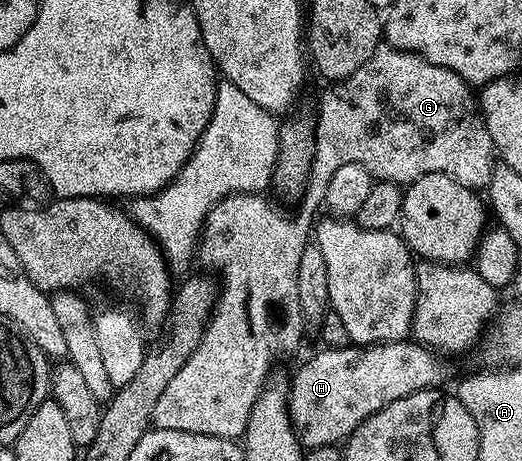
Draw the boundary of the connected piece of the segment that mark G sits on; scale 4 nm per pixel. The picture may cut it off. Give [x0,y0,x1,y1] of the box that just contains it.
[154,43,495,441]

